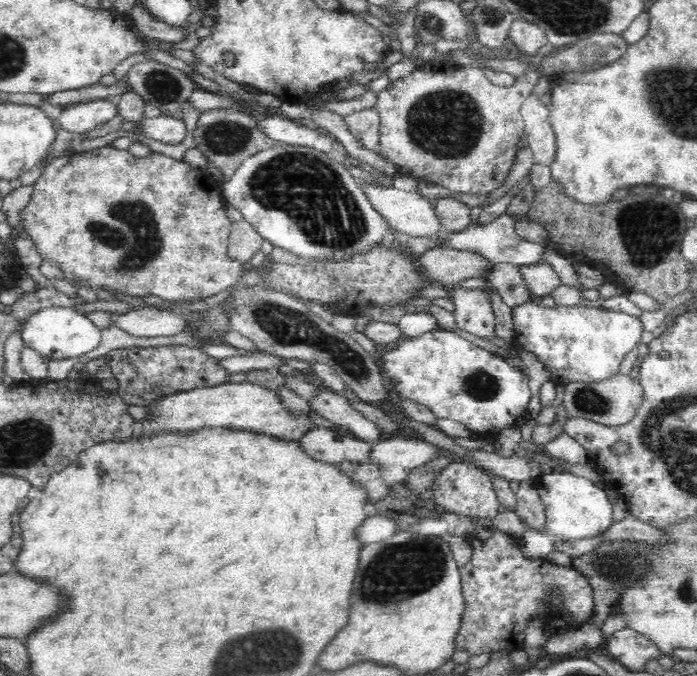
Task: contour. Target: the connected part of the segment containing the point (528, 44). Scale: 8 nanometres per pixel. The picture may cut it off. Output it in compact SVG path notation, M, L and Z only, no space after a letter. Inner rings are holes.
M514 19L507 38L510 44L530 56L536 55L542 46L548 44L546 33L538 25L522 19Z

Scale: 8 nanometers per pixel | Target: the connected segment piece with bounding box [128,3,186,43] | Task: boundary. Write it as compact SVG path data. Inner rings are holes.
M139 3L137 8L132 9L129 13L129 19L135 23L135 26L147 37L160 40L162 42L177 43L184 40L186 30L184 26L166 24L154 18L149 11Z

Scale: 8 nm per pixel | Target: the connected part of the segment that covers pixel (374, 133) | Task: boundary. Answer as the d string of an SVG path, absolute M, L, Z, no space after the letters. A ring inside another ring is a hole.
M374 106L341 117L353 136L365 148L373 151L378 150L380 122L378 111L375 110Z

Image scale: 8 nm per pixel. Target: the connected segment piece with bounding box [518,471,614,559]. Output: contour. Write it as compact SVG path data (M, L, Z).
M552 471L538 474L538 495L545 508L546 522L540 530L528 528L519 538L519 550L526 559L546 559L553 550L556 541L591 538L610 528L612 503L601 485L568 472Z

